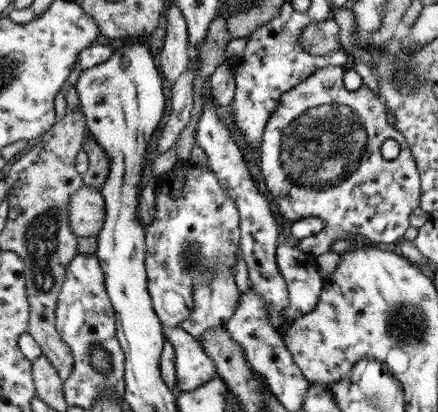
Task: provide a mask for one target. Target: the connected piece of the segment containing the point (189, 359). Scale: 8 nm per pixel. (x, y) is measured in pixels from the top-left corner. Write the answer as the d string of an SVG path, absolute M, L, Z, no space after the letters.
M164 327L164 337L173 344L176 366L176 393L188 392L219 375L215 364L203 351L202 344L181 327Z

